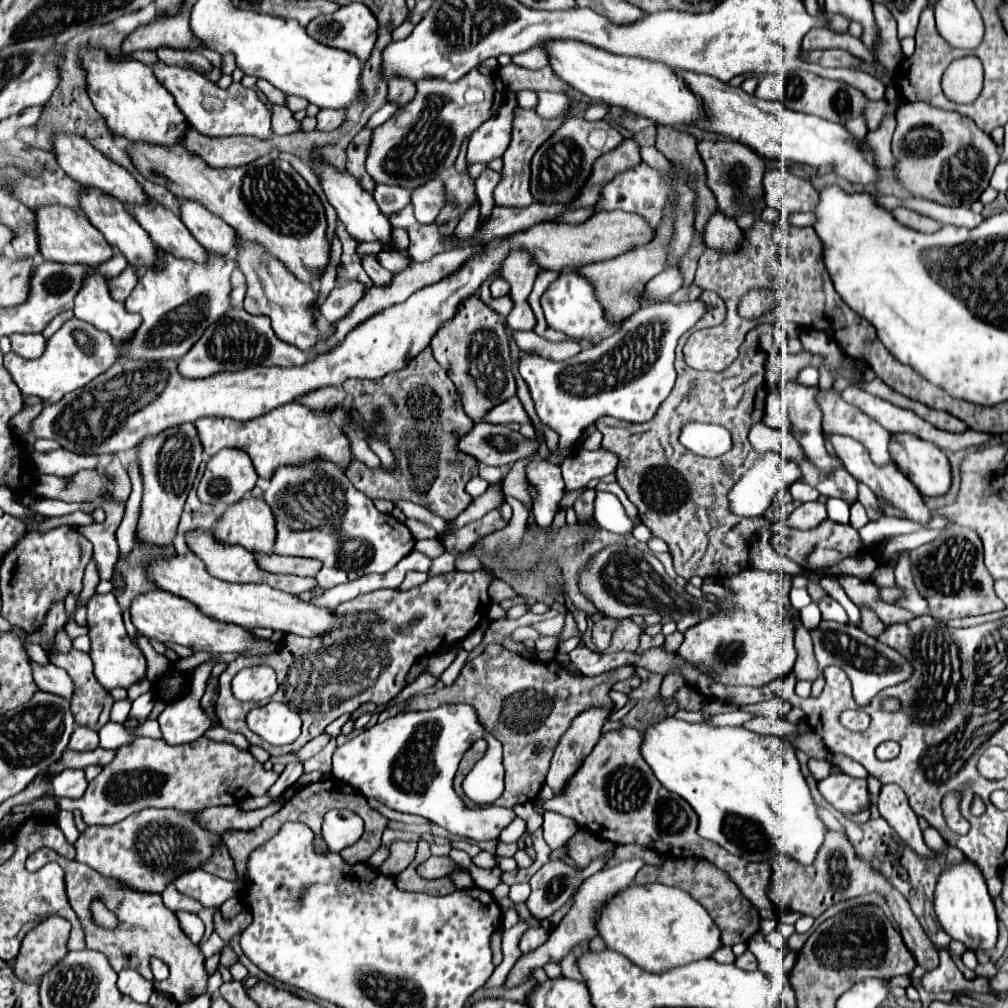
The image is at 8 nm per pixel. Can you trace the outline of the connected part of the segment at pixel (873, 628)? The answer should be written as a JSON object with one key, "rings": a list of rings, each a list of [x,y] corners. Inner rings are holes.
{"rings":[[[861,607],[861,623],[859,623],[859,629],[875,637],[877,633],[881,633],[881,629],[885,629],[885,625],[883,625],[883,621],[875,615],[873,609]]]}

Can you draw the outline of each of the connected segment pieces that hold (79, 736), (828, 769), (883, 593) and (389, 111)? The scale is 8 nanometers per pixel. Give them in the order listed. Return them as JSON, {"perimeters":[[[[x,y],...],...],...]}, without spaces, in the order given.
{"perimeters":[[[[77,727],[71,735],[71,741],[69,741],[69,749],[73,751],[91,751],[91,749],[97,749],[99,747],[99,735],[97,731],[89,729],[89,727]]],[[[809,759],[809,771],[817,781],[820,781],[833,773],[833,765],[825,759]]],[[[895,583],[893,587],[885,587],[885,585],[877,585],[879,587],[879,599],[885,601],[885,603],[891,603],[891,601],[897,601],[897,597],[903,597],[905,591]]],[[[387,101],[387,103],[385,103],[385,105],[383,105],[383,107],[381,107],[381,109],[379,109],[371,119],[369,119],[369,123],[367,123],[367,125],[373,129],[373,127],[377,127],[377,125],[385,123],[385,121],[387,121],[387,119],[397,111],[397,109],[399,109],[399,105],[397,105],[395,101]]]]}

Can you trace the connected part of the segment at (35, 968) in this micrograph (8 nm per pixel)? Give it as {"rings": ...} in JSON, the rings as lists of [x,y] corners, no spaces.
{"rings":[[[49,917],[41,925],[31,929],[29,935],[25,935],[21,951],[17,955],[17,979],[25,983],[39,983],[41,977],[49,973],[49,969],[61,963],[69,953],[69,931],[69,921],[61,917]]]}

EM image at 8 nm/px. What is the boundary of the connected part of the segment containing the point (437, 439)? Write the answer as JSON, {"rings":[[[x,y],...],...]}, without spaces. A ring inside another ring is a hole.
{"rings":[[[429,347],[423,349],[417,359],[409,361],[405,369],[389,373],[389,377],[377,381],[349,379],[343,383],[343,389],[359,401],[359,409],[365,417],[369,417],[373,407],[383,407],[389,417],[389,421],[385,421],[385,437],[389,437],[387,443],[399,465],[393,475],[383,469],[369,471],[359,461],[353,461],[345,475],[355,489],[365,493],[369,499],[407,499],[419,503],[447,521],[455,519],[471,505],[473,497],[465,491],[465,485],[477,475],[477,461],[455,453],[453,441],[457,441],[457,433],[465,433],[465,429],[473,427],[473,419],[469,419],[461,409],[453,383],[435,361]],[[385,393],[393,399],[395,409],[385,409]]]}

